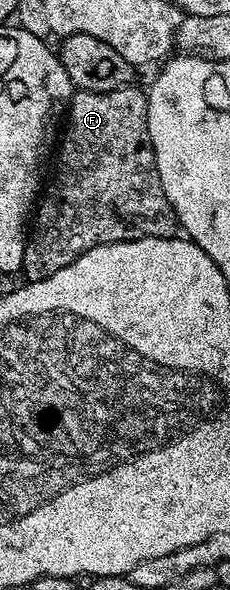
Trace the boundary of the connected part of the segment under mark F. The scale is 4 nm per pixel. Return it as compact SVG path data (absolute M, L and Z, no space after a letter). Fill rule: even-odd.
M136 84L123 86L110 92L76 90L73 93L72 101L67 103L68 127L64 130L64 139L60 142L60 155L56 158L56 179L53 180L52 187L49 188L48 192L46 190L44 194L44 197L46 196L46 214L42 215L37 221L36 219L33 221L29 238L24 244L24 269L22 274L23 277L26 276L25 279L28 282L46 280L50 276L54 276L54 272L66 268L78 256L82 256L95 246L105 246L111 242L129 242L139 238L170 238L177 233L176 214L172 210L170 200L166 200L166 192L162 188L162 180L158 176L156 157L148 131L148 95L143 89L139 90L138 86Z

